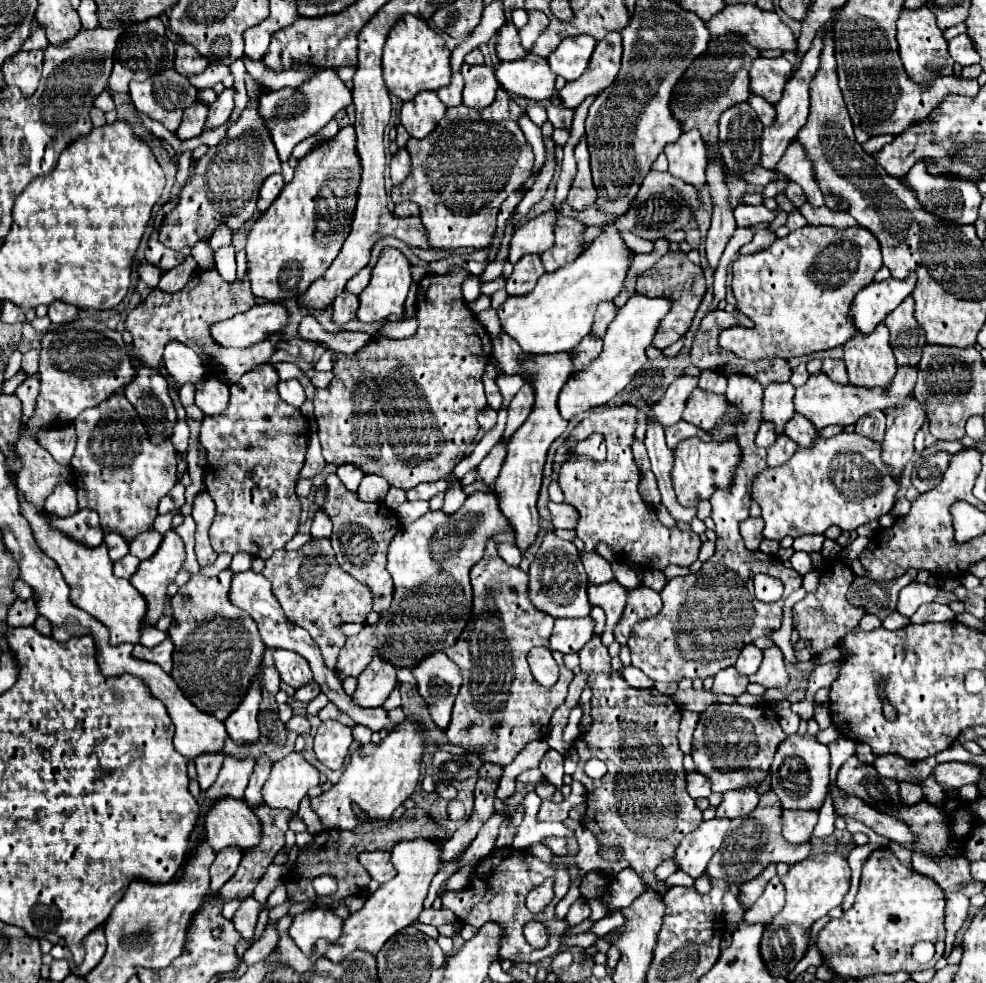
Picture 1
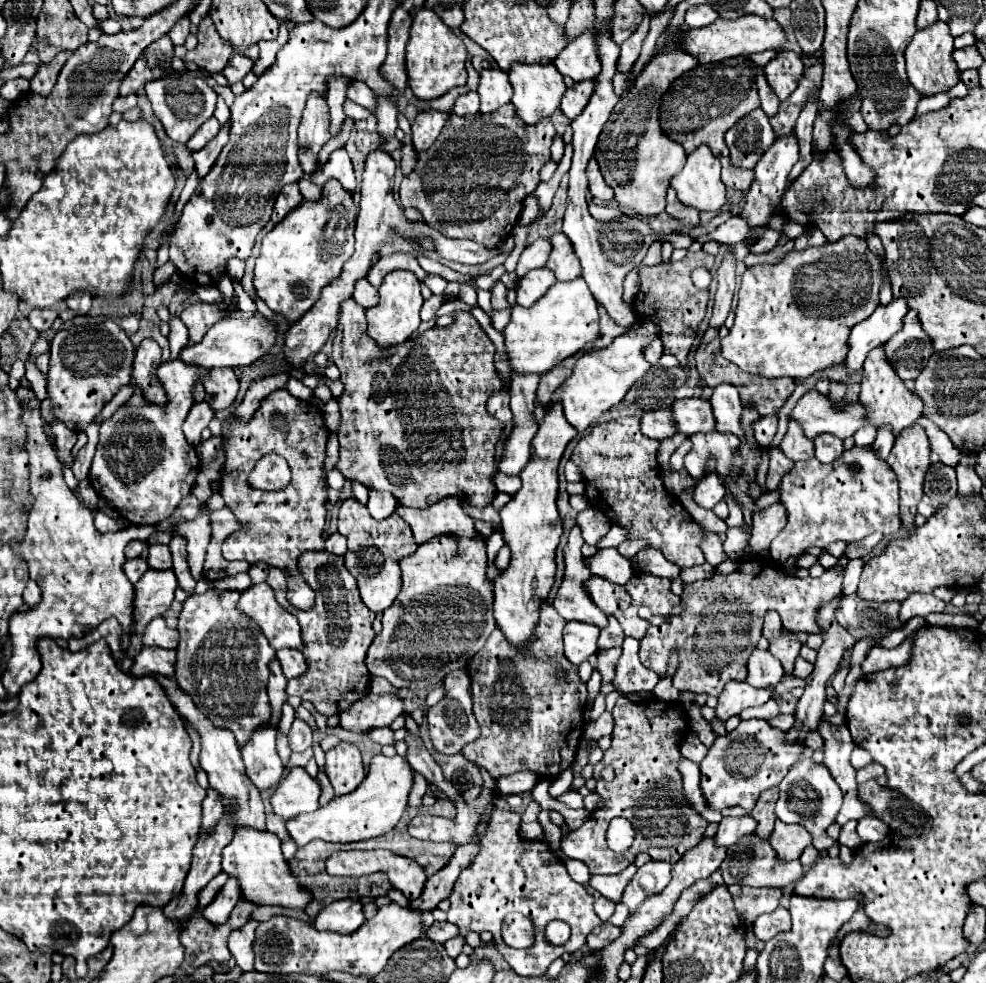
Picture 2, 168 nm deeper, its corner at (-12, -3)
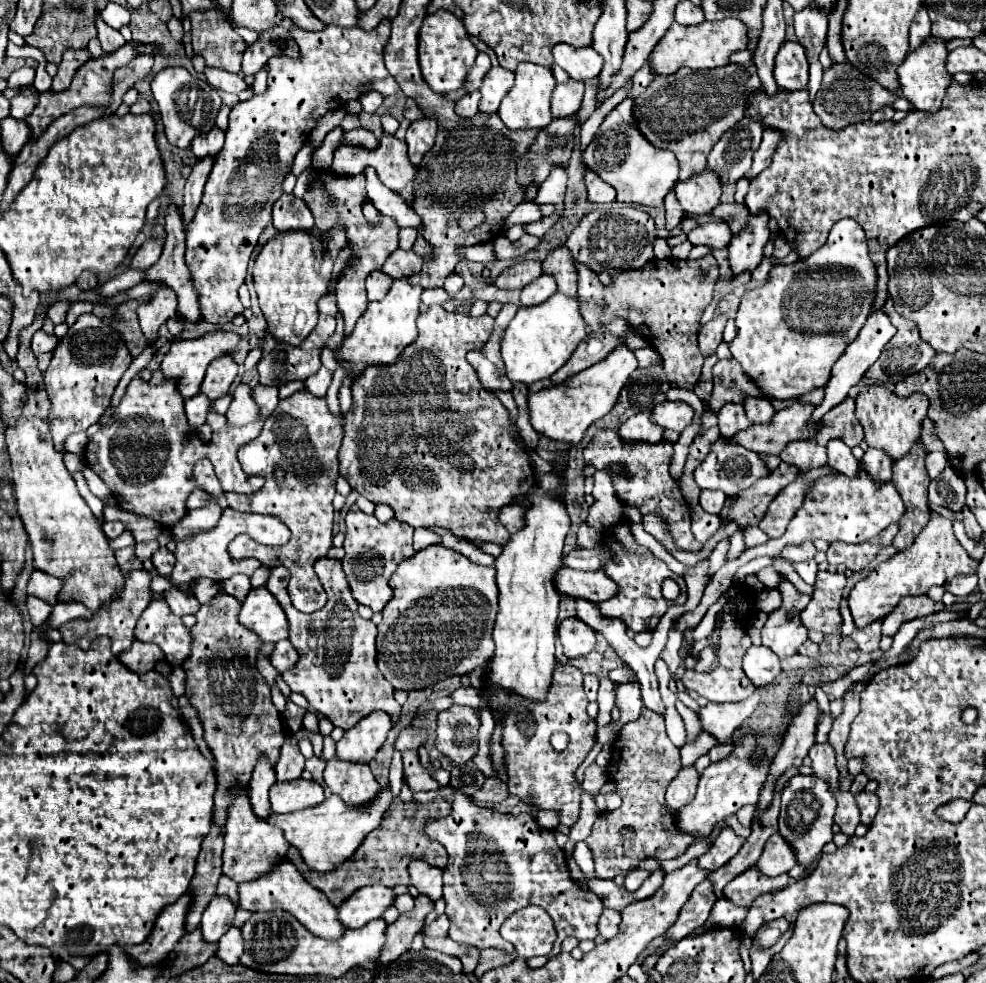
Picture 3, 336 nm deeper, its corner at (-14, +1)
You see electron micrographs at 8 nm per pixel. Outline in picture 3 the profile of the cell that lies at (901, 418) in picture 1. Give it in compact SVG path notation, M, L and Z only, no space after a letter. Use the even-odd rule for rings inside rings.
M918 443L916 445L916 449L912 449L912 453L908 455L908 457L902 457L900 461L896 461L894 465L892 465L892 471L894 471L894 475L892 475L892 485L896 487L896 491L900 493L900 497L902 497L902 501L904 501L904 515L902 515L902 519L900 519L900 533L894 537L894 547L896 547L896 551L904 551L904 549L908 549L912 543L914 543L914 539L918 537L918 533L928 525L928 521L930 521L930 509L928 509L928 483L930 483L930 479L928 479L928 473L926 473L926 467L924 467L924 459L926 459L926 455L928 455L928 451L924 449L924 445L922 443Z

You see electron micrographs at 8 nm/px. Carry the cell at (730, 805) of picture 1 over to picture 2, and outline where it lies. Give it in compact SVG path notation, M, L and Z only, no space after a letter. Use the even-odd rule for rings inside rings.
M742 815L742 817L724 817L720 821L718 833L716 833L716 841L718 845L730 847L734 845L742 835L752 833L756 829L756 819L752 815Z

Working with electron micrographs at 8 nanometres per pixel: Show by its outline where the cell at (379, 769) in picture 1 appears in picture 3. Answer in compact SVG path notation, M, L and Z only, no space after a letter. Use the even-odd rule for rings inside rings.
M382 789L380 797L376 797L376 801L372 801L372 805L368 805L364 809L348 809L344 805L344 801L340 801L340 797L330 795L316 807L308 807L308 809L302 809L296 813L286 813L286 815L272 813L268 823L282 829L286 841L300 851L304 863L310 869L314 869L318 873L332 873L344 861L348 861L354 855L354 851L360 847L364 837L372 829L376 829L376 825L380 825L390 801L392 801L390 789Z

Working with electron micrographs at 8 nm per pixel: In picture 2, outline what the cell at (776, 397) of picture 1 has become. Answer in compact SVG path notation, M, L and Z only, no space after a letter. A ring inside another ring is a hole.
M788 419L788 431L780 443L780 449L790 457L792 461L806 461L814 457L814 445L812 441L802 433L802 427L796 419Z

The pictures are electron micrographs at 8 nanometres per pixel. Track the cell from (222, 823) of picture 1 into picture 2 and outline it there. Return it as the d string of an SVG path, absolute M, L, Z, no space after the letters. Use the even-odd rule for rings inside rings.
M238 827L230 845L222 851L222 871L240 879L242 895L258 905L282 905L304 909L310 901L310 893L302 889L290 875L290 869L282 857L280 839L270 831L258 831L252 827Z

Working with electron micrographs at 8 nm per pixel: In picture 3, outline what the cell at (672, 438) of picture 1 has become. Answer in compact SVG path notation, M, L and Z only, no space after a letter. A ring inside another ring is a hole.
M718 439L712 445L704 463L696 469L694 477L696 477L696 483L700 489L720 489L726 495L736 495L736 493L748 489L756 479L766 477L768 473L770 473L768 465L756 453L752 453L748 449L740 449L740 445L724 445L724 439Z

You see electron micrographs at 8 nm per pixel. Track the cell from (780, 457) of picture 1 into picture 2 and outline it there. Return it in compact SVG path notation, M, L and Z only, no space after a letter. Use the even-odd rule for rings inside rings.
M774 447L768 451L770 457L770 467L768 467L768 479L766 479L766 487L768 491L774 491L778 487L778 481L794 467L794 463L782 453L780 447Z

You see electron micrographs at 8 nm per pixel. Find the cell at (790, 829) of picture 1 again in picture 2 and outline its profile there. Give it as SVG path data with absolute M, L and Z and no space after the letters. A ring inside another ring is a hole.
M778 819L770 835L770 841L782 861L792 861L792 859L798 859L808 845L812 845L812 835L800 823L798 825L782 823Z

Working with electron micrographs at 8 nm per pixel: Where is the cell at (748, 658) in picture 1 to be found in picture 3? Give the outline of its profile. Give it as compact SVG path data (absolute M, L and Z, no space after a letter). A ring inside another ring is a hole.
M750 647L744 655L742 661L742 669L746 673L746 677L756 685L756 687L764 687L768 685L772 679L776 679L782 671L780 667L780 659L772 653L772 649L768 647Z

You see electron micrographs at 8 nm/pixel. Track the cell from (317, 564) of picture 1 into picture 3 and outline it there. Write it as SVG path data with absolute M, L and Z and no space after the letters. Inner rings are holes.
M322 557L314 565L314 573L322 581L328 603L324 609L316 613L300 613L294 609L288 597L288 579L284 567L274 567L268 579L268 591L282 605L288 619L288 639L292 647L298 651L298 661L292 669L284 671L282 677L288 687L306 697L306 701L344 731L352 729L360 719L368 717L372 709L382 709L390 715L392 725L396 725L402 717L402 707L394 699L394 687L382 677L376 665L376 625L358 615L358 605L348 589L348 581L344 577L342 565L338 559ZM316 639L324 647L324 651L316 651Z

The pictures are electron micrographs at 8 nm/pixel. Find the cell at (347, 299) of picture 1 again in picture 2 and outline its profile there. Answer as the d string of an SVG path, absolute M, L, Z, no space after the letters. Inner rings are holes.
M362 279L362 281L358 281L358 285L354 289L354 299L356 299L358 305L362 305L366 309L374 307L378 303L378 289L374 289L368 283L368 279Z

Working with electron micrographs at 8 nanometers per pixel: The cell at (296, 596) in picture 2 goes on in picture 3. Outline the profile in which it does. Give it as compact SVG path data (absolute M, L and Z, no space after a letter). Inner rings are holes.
M306 389L296 391L294 395L280 401L276 413L272 413L272 417L268 417L264 423L260 437L242 445L238 451L242 469L250 475L260 475L266 479L260 493L226 493L228 505L232 509L274 515L292 531L290 541L282 547L266 547L248 535L240 534L230 542L228 551L236 559L256 557L264 567L286 567L292 573L288 585L292 605L302 613L314 613L326 603L326 591L320 585L312 565L316 559L326 557L328 549L332 547L332 499L336 495L334 485L338 479L338 449L342 437L342 421L330 413L324 397L314 397ZM276 469L286 473L282 481L274 479Z

